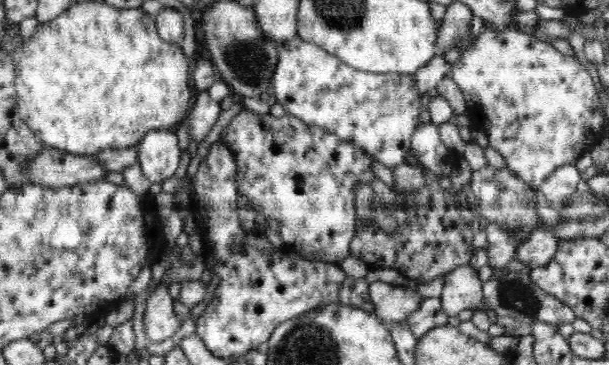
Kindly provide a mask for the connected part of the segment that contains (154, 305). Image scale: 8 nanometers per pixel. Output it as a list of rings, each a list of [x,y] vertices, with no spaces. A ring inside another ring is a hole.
[[[159,282],[159,287],[149,295],[143,316],[143,331],[150,343],[161,343],[179,331],[179,318],[174,311],[174,300],[169,295],[168,282]]]

